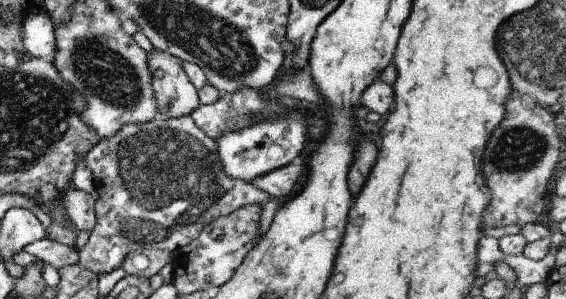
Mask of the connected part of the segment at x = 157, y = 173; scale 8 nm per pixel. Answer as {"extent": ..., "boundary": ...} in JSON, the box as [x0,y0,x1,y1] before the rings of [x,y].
{"extent":[77,116,271,274],"boundary":[[[156,116],[148,122],[140,124],[127,124],[121,126],[114,134],[109,137],[98,140],[98,142],[85,154],[83,160],[85,166],[90,170],[94,184],[94,190],[98,194],[98,198],[93,202],[93,211],[95,214],[95,223],[90,230],[87,242],[82,248],[77,249],[77,263],[84,270],[94,271],[96,274],[110,272],[113,268],[121,266],[122,259],[127,252],[138,251],[144,249],[169,250],[172,254],[184,245],[188,244],[198,236],[198,233],[215,218],[227,215],[229,212],[236,210],[244,205],[253,205],[258,203],[260,206],[271,199],[266,193],[258,190],[250,183],[244,182],[242,179],[230,178],[225,170],[220,166],[221,162],[217,153],[216,143],[206,136],[194,123],[190,116],[165,118]]]}

